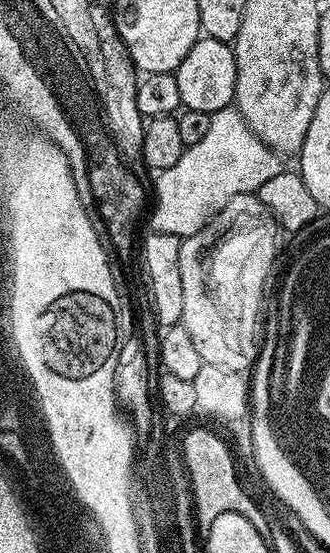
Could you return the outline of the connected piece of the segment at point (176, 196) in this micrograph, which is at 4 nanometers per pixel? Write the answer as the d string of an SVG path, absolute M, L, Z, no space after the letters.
M237 108L217 110L210 115L208 132L200 139L200 144L187 146L180 160L172 164L172 168L157 171L155 178L158 179L154 182L154 215L150 218L149 229L156 234L171 234L180 239L199 233L227 202L241 199L241 194L253 195L267 180L272 180L272 176L280 173L284 168L281 160L283 161L278 151L252 130Z

